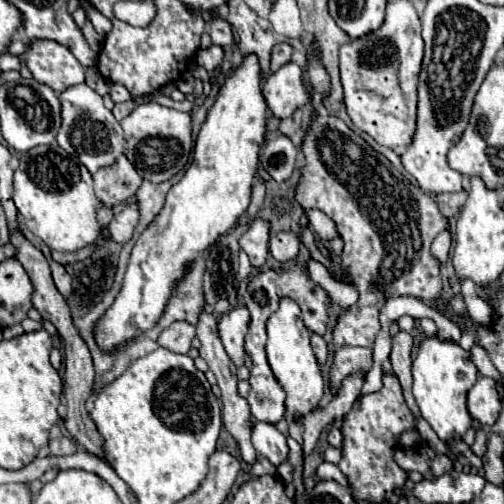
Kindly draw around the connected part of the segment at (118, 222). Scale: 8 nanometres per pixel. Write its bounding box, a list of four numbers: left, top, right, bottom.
[110,203,140,243]

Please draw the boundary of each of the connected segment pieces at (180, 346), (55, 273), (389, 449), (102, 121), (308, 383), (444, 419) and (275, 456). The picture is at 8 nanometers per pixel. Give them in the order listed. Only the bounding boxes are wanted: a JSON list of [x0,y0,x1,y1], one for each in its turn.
[[158,321,196,353],[50,261,72,297],[338,375,416,503],[58,83,124,173],[266,297,324,419],[412,337,478,443],[252,421,290,467]]

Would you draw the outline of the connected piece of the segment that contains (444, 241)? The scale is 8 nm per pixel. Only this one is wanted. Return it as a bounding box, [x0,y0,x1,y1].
[432,229,450,263]

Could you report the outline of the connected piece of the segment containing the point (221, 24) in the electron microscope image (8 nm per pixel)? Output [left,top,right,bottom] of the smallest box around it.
[208,15,234,49]

